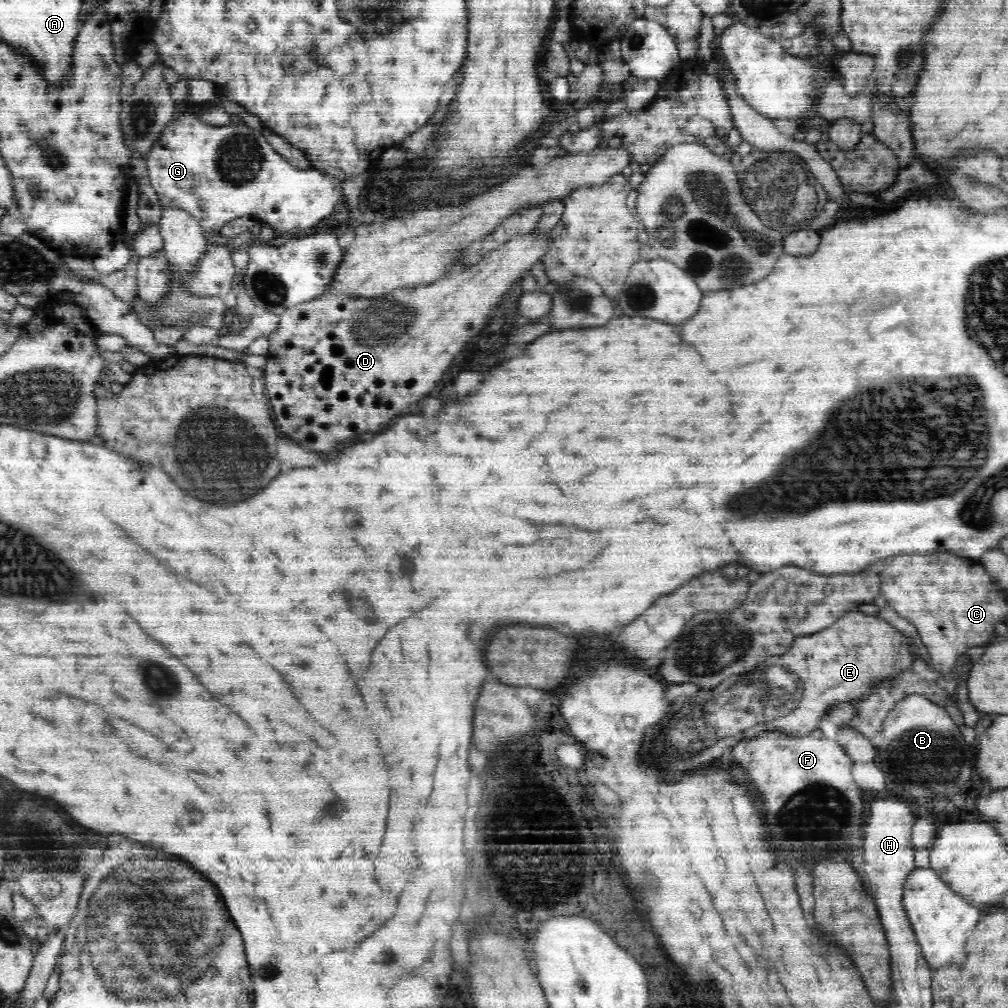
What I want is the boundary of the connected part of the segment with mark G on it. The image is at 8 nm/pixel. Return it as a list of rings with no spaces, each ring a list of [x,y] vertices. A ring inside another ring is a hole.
[[[184,114],[167,124],[160,138],[154,142],[145,158],[148,176],[152,188],[157,192],[161,208],[179,205],[200,223],[205,231],[217,231],[227,222],[242,216],[256,216],[264,219],[277,235],[287,233],[289,238],[304,235],[308,228],[317,226],[332,212],[340,196],[342,185],[339,180],[314,170],[298,170],[264,138],[263,134],[249,126],[230,123],[226,126],[214,126],[204,123],[199,116]]]

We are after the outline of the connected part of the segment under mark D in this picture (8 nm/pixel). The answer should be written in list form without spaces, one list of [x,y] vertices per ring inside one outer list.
[[[534,230],[530,234],[526,234],[526,236],[516,236],[516,238],[512,238],[509,242],[502,244],[504,248],[500,248],[498,252],[496,252],[496,249],[491,250],[488,254],[484,255],[483,260],[472,265],[472,268],[466,268],[463,272],[456,273],[454,278],[444,276],[442,280],[437,280],[434,284],[426,283],[420,286],[420,288],[397,287],[396,290],[389,291],[388,294],[376,295],[374,297],[352,297],[352,295],[348,297],[346,294],[334,291],[333,293],[325,293],[318,298],[286,309],[280,315],[280,322],[276,330],[263,334],[269,342],[269,352],[265,355],[267,363],[263,369],[264,392],[269,400],[270,408],[275,414],[280,434],[301,444],[312,452],[323,454],[327,453],[328,450],[334,450],[336,446],[340,446],[340,442],[355,441],[356,438],[367,436],[371,433],[378,433],[379,430],[384,430],[385,426],[390,425],[400,414],[409,412],[412,406],[416,406],[420,398],[424,398],[436,386],[436,382],[448,370],[448,366],[452,364],[454,356],[462,350],[462,346],[472,336],[476,336],[482,328],[485,328],[484,324],[486,324],[490,312],[502,300],[502,296],[510,288],[510,284],[514,280],[518,281],[520,276],[522,276],[522,272],[530,270],[539,261],[541,256],[545,254],[545,250],[549,246],[548,238],[549,232],[535,234]]]

